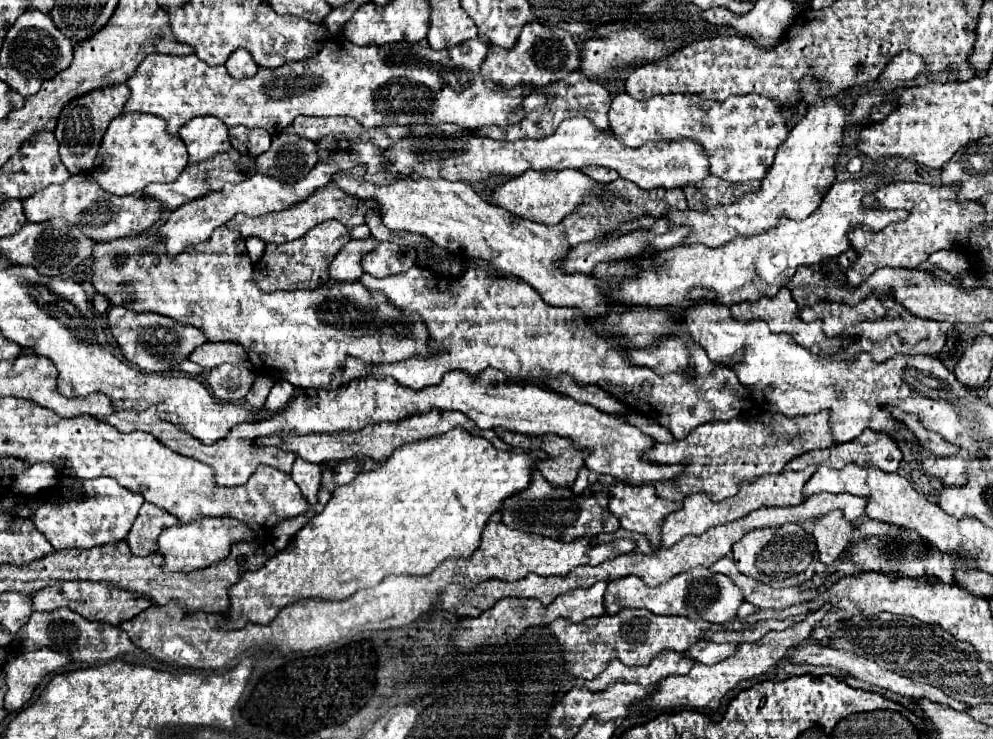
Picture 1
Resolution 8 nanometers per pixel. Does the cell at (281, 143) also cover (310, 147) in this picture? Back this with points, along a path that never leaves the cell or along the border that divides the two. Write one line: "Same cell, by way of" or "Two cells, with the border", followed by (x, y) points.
Same cell, by way of (295, 147)

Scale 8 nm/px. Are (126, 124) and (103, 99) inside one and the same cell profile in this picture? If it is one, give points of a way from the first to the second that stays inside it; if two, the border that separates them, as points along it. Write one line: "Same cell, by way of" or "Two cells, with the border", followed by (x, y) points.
Two cells, with the border (91, 173), (100, 142), (110, 122), (121, 114)

